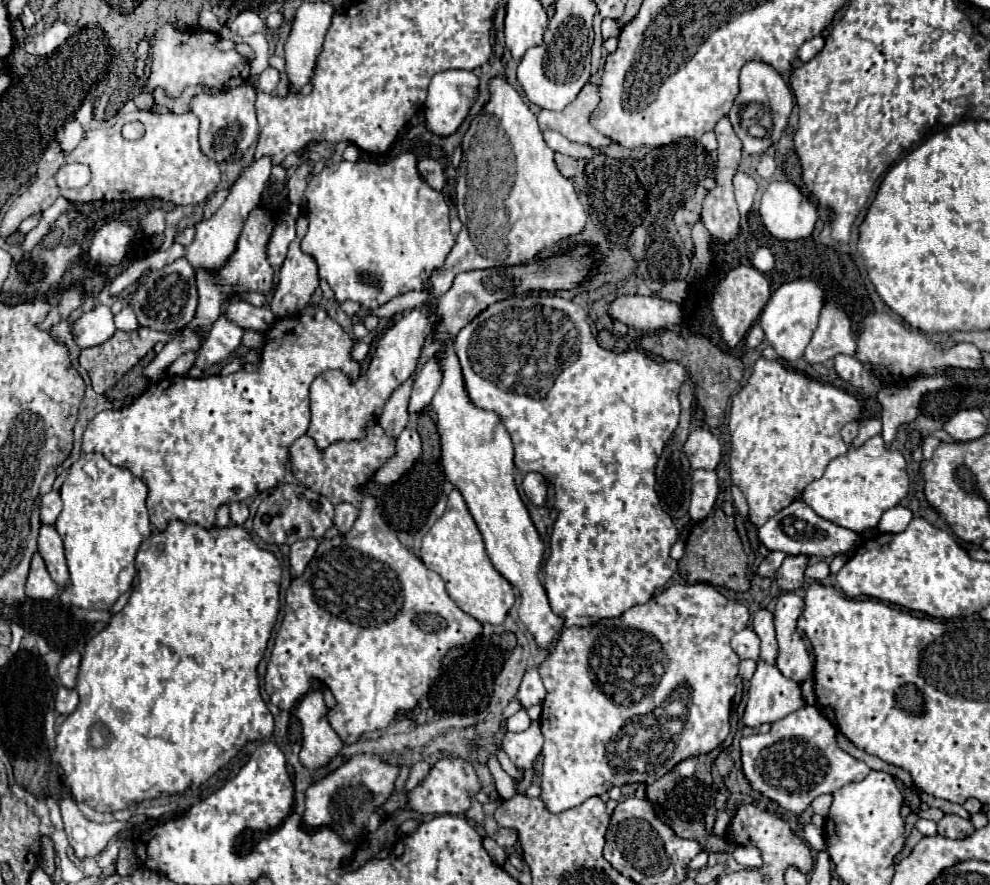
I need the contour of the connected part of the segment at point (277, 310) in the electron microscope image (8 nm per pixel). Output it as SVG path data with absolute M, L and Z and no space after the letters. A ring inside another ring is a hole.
M305 217L297 219L297 237L289 245L287 259L279 273L279 285L273 293L271 311L277 317L287 317L291 313L299 313L311 299L313 291L319 287L317 263L311 255L299 249L299 243L308 229Z

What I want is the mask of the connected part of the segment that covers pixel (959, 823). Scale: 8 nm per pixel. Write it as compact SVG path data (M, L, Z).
M943 815L937 821L937 833L949 839L963 839L973 833L973 825L969 819L961 819L957 815Z

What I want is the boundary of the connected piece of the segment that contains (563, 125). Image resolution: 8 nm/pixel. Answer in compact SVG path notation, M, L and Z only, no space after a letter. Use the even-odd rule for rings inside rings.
M587 83L575 101L571 101L563 111L547 111L541 109L539 113L539 127L559 131L565 135L569 141L575 143L585 143L591 147L603 147L609 145L611 141L597 133L591 123L589 123L589 113L597 107L597 85Z

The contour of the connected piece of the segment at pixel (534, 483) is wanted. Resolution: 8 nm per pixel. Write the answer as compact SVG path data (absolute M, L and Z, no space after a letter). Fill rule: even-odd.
M527 473L523 479L523 491L525 495L533 501L533 505L541 507L545 503L545 495L547 495L547 481L541 473Z

